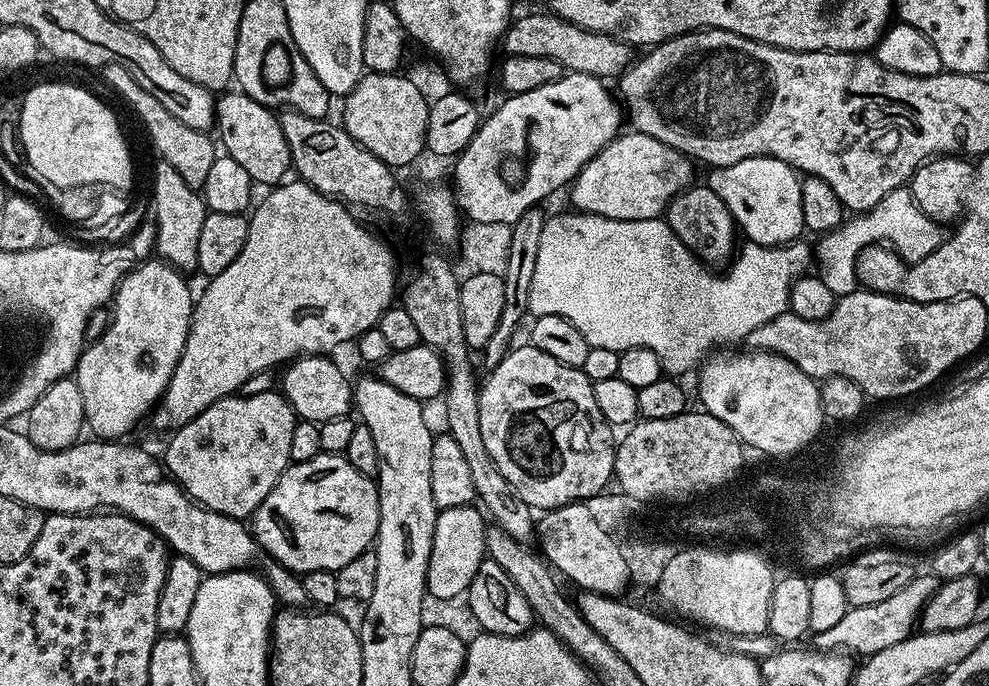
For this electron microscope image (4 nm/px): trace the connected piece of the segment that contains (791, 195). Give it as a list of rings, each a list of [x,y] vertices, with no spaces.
[[[755,156],[728,167],[718,167],[704,180],[722,199],[736,220],[739,231],[749,243],[776,247],[797,241],[805,233],[802,210],[801,177],[797,169],[773,156]]]

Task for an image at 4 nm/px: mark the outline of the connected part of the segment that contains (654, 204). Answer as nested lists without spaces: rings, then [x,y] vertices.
[[[635,130],[625,131],[604,147],[570,185],[571,207],[615,220],[654,220],[665,215],[668,203],[689,187],[689,157]]]

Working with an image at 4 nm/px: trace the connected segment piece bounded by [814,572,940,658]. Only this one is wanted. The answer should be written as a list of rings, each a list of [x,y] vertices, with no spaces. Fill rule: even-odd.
[[[930,572],[913,575],[912,580],[902,586],[902,590],[882,602],[874,602],[874,606],[849,607],[848,612],[842,614],[842,619],[831,630],[815,633],[815,647],[821,652],[843,652],[856,658],[878,654],[878,650],[886,650],[886,646],[894,646],[894,642],[902,642],[907,636],[913,635],[923,607],[939,585],[940,581]]]

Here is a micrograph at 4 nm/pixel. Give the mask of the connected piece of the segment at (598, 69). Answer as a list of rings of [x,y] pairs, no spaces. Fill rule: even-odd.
[[[545,13],[513,19],[502,37],[503,51],[512,56],[553,58],[567,71],[599,76],[604,80],[609,79],[608,76],[619,77],[635,59],[635,49],[624,41],[601,32],[587,31],[553,13]]]

